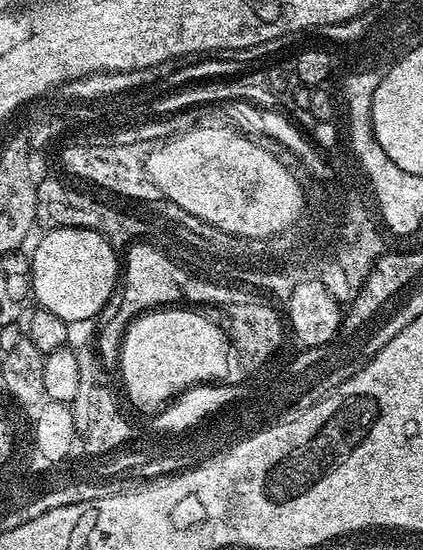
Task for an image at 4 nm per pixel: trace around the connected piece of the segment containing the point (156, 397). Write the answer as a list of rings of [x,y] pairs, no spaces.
[[[176,311],[145,312],[132,322],[122,342],[124,389],[132,393],[133,407],[143,409],[146,415],[164,409],[192,386],[239,378],[236,376],[242,368],[229,334],[220,330],[210,318],[204,318],[200,314],[203,312],[172,312]]]

